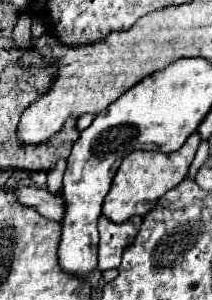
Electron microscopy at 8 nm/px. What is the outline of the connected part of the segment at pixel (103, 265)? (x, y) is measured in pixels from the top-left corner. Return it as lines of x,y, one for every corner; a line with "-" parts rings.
104,215
98,221
100,245
98,245
98,267
100,271
118,267
122,261
122,251
132,243
132,231
138,231
136,219
128,219
122,225
112,223

